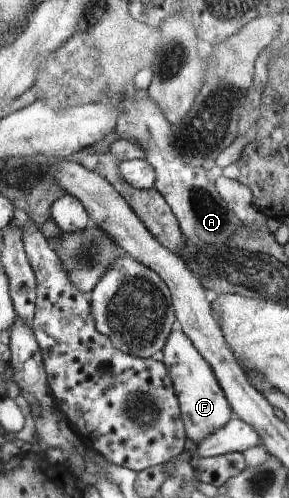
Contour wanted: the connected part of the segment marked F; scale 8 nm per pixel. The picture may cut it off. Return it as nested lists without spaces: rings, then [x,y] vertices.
[[[182,329],[173,331],[165,343],[163,362],[169,367],[170,377],[179,402],[181,403],[182,417],[185,421],[187,437],[196,444],[205,437],[212,435],[221,427],[224,427],[235,415],[233,407],[218,381],[213,367],[198,351],[189,335]]]

